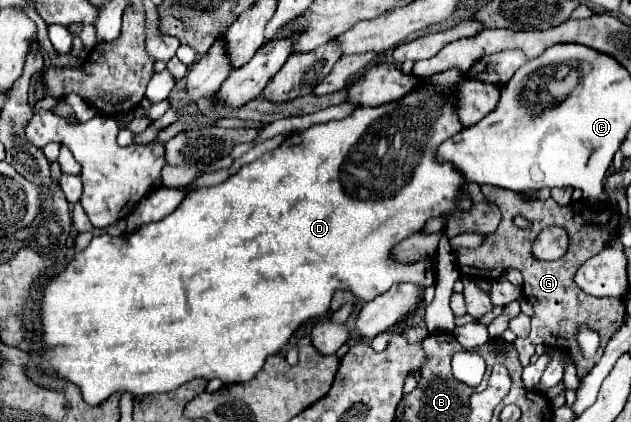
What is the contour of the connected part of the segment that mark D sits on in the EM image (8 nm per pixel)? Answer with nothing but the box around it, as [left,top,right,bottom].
[41,49,525,405]

